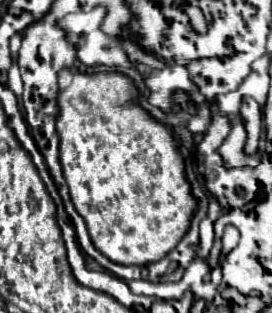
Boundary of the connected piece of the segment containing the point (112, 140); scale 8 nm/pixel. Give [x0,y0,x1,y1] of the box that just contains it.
[57,72,197,266]

